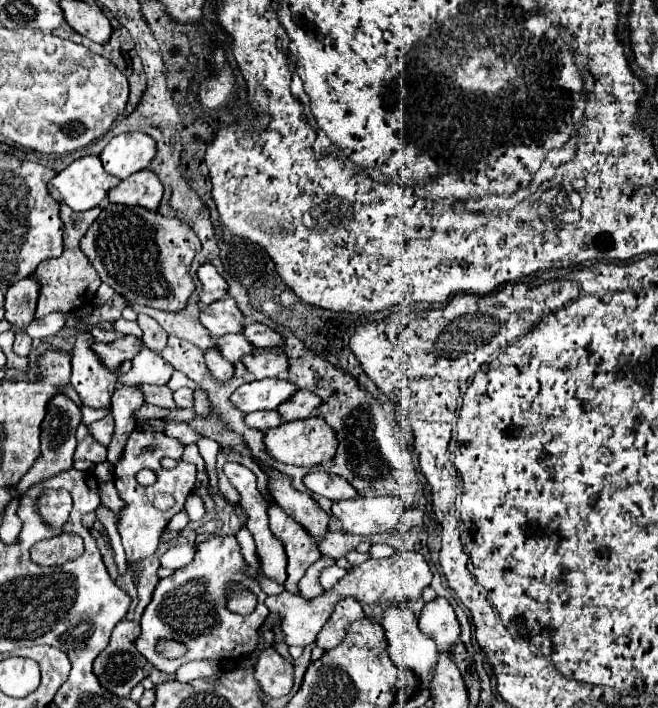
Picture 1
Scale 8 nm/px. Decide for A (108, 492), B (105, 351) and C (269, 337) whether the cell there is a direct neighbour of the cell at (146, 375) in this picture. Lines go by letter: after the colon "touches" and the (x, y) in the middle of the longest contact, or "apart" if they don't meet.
A: apart
B: touches (137, 352)
C: apart

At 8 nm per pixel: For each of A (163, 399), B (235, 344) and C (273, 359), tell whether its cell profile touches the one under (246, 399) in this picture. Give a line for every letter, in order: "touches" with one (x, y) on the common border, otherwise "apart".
A: apart
B: apart
C: touches (263, 378)

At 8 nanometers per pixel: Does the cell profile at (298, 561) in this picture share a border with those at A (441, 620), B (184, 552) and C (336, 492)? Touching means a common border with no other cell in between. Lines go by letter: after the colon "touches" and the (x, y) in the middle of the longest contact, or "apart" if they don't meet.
A: apart
B: apart
C: apart

